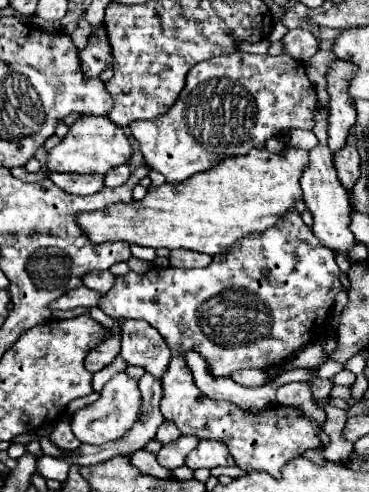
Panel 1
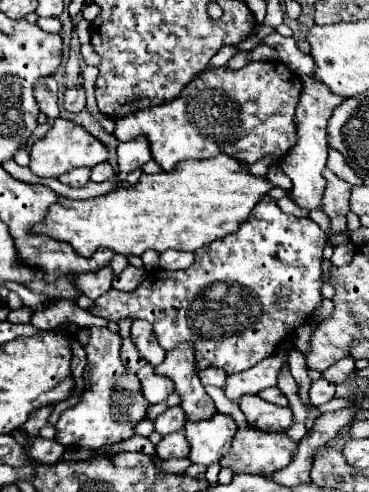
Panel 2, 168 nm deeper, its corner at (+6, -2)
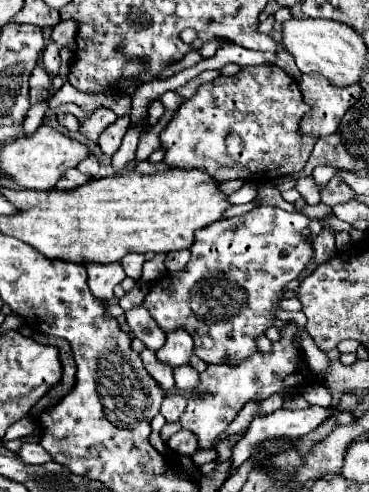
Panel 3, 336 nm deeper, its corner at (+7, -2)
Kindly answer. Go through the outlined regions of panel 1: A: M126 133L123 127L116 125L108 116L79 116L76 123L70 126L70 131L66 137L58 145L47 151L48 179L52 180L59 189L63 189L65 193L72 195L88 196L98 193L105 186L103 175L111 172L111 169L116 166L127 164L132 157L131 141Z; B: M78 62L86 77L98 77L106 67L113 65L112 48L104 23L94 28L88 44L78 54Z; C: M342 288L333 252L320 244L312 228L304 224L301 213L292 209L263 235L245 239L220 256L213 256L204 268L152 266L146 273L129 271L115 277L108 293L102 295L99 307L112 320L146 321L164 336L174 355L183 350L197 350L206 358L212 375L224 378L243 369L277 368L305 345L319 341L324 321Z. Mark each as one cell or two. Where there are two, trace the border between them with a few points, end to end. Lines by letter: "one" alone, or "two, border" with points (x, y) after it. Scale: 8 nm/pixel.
A: two, border (48, 170), (78, 172), (80, 174), (93, 172), (99, 173), (102, 176)
B: one
C: one

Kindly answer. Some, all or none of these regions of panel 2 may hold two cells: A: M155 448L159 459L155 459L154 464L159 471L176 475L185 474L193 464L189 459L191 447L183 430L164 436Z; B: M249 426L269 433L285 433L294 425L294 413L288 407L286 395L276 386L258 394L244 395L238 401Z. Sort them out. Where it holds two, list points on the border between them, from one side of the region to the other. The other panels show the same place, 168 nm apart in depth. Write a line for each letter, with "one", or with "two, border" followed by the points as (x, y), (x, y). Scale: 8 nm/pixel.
A: two, border (188, 458), (173, 458), (158, 459)
B: two, border (256, 394), (269, 402), (287, 407)

